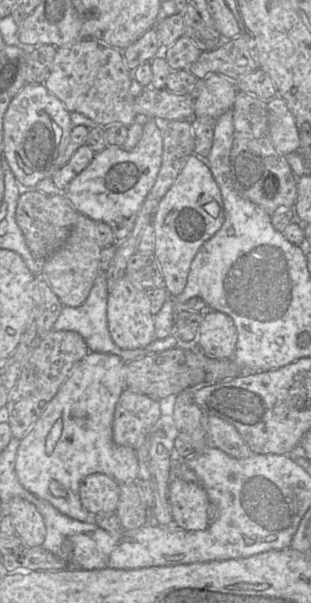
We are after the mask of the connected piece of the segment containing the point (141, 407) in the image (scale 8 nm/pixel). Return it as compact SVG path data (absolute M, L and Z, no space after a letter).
M125 389L115 408L113 441L136 450L160 418L160 404L144 394Z

